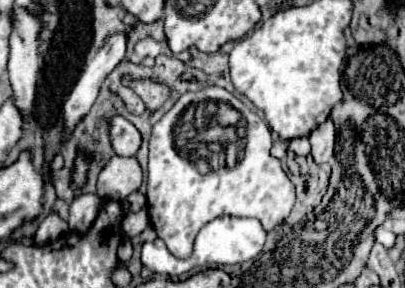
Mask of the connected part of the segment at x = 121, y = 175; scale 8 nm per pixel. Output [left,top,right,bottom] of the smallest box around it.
[98,156,142,200]

